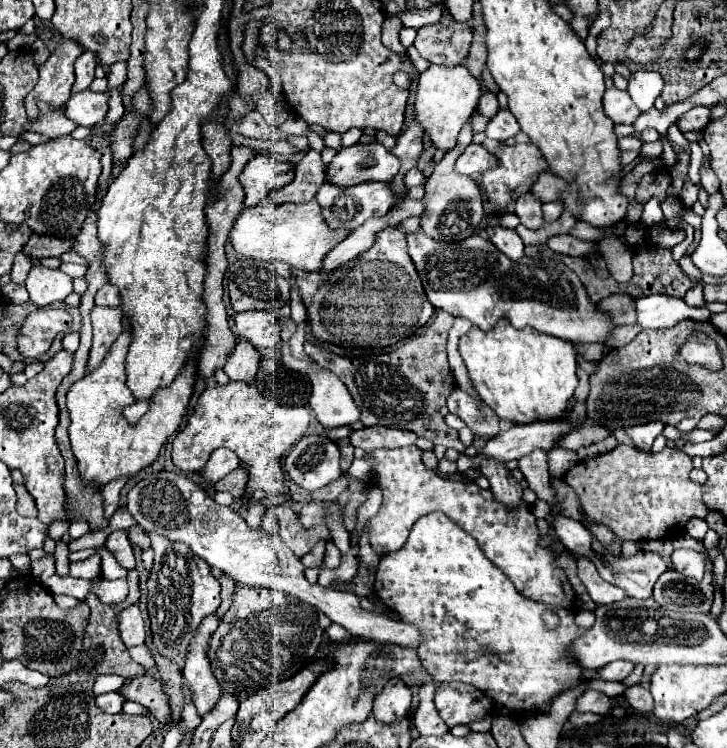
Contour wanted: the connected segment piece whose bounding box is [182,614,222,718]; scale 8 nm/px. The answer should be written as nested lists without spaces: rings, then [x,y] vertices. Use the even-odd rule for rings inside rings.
[[[216,614],[202,620],[202,624],[198,626],[198,632],[196,632],[198,634],[196,642],[192,642],[186,664],[182,668],[182,676],[186,678],[186,684],[192,694],[192,702],[196,706],[196,712],[200,718],[204,714],[208,714],[220,700],[220,686],[218,686],[214,674],[210,672],[208,658],[206,658],[208,638],[214,634],[214,630],[218,628],[220,622],[222,620]]]

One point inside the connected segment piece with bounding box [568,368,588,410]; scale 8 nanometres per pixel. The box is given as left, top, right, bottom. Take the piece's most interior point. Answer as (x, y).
(582, 391)

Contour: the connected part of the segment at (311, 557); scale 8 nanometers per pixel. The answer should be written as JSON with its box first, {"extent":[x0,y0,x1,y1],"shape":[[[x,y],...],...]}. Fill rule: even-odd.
{"extent":[302,538,332,564],"shape":[[[328,538],[328,540],[316,544],[316,548],[312,548],[312,552],[308,552],[306,556],[302,556],[302,562],[304,562],[304,564],[306,564],[306,562],[318,562],[318,564],[322,564],[322,558],[324,558],[324,544],[331,540],[332,538]]]}

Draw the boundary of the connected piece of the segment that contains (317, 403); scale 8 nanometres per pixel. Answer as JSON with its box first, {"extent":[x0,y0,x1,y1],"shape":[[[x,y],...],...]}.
{"extent":[280,318,360,428],"shape":[[[280,318],[280,326],[282,326],[282,364],[290,370],[296,370],[300,374],[306,374],[312,382],[312,396],[310,396],[310,406],[316,414],[316,420],[324,426],[324,428],[334,428],[334,426],[346,426],[346,424],[354,424],[356,420],[360,420],[360,410],[354,404],[352,396],[348,394],[348,388],[340,382],[340,378],[336,378],[336,374],[332,374],[330,370],[318,366],[314,360],[298,360],[292,356],[288,340],[292,338],[292,334],[296,332],[296,322],[292,318]]]}

